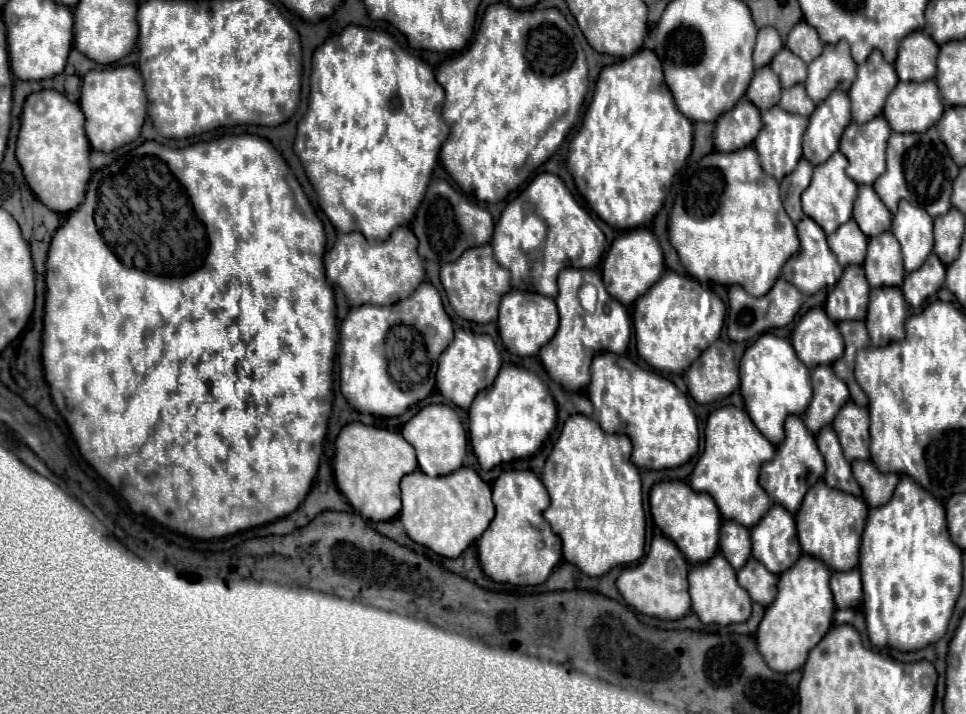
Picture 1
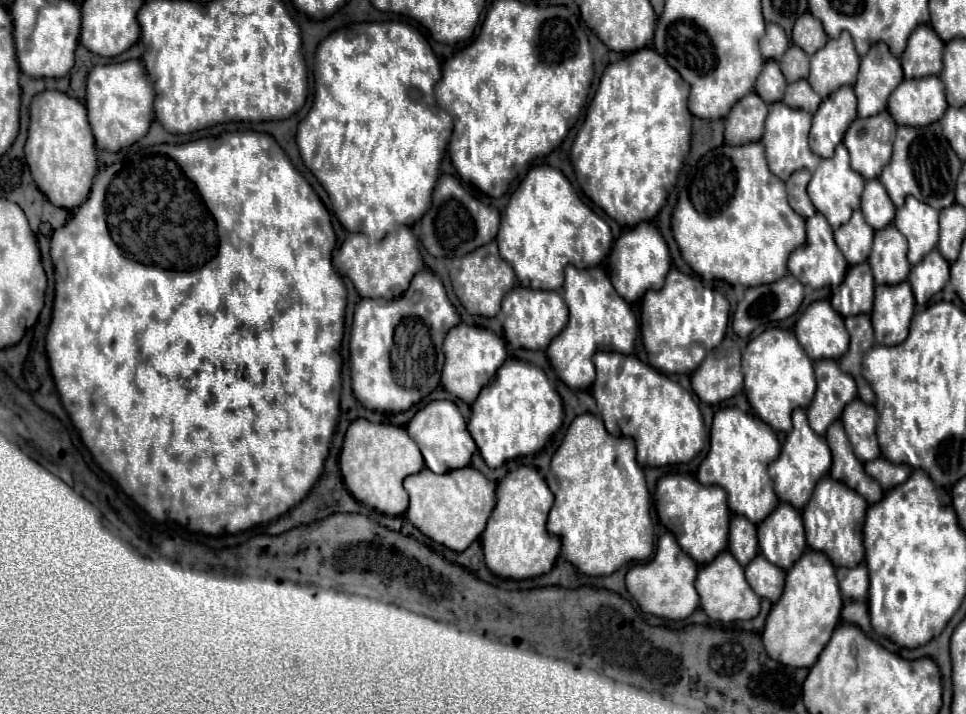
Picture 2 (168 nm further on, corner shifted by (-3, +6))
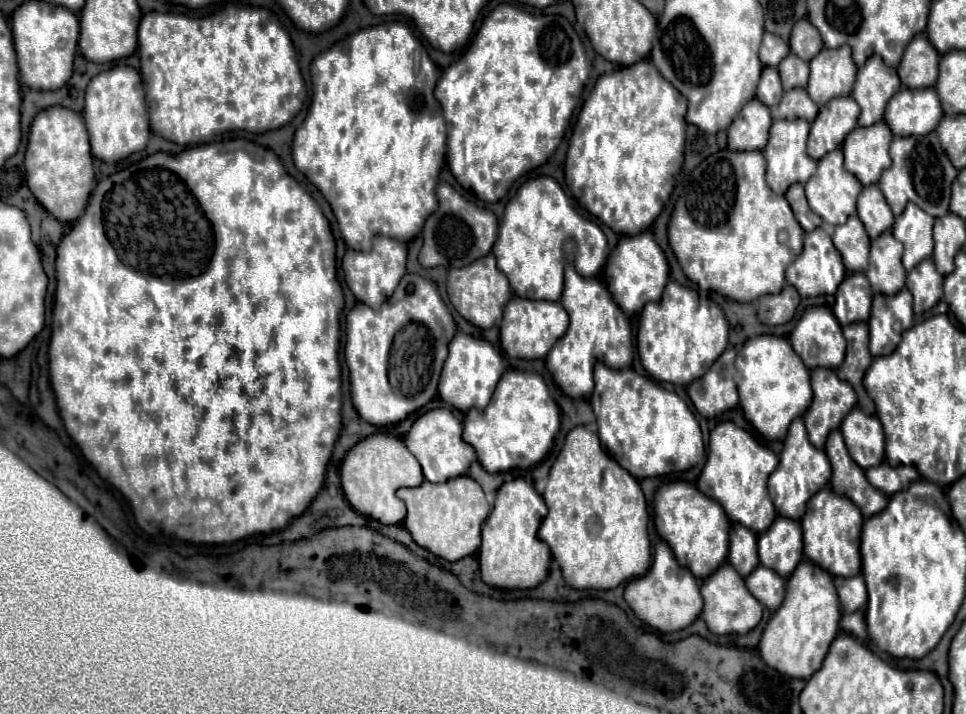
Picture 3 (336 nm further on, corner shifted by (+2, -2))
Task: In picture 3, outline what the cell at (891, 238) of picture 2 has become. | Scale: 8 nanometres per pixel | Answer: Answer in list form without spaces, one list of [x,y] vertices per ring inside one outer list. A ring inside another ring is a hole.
[[[885,231],[879,239],[871,243],[867,279],[873,294],[893,295],[905,285],[905,269],[901,265],[903,245]]]

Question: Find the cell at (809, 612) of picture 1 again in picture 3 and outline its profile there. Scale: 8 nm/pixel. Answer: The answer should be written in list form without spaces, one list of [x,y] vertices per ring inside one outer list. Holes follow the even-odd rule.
[[[801,561],[801,565],[797,565],[797,569],[793,571],[793,577],[787,579],[787,591],[781,609],[773,613],[763,629],[759,643],[761,659],[783,675],[809,679],[821,667],[829,645],[837,635],[839,617],[841,611],[833,577],[819,565]]]

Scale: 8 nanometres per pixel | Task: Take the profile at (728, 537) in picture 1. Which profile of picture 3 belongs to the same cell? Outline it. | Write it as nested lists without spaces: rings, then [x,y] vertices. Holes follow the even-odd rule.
[[[733,525],[729,535],[729,557],[727,561],[741,573],[741,577],[747,577],[757,565],[757,535],[749,533],[743,525]]]

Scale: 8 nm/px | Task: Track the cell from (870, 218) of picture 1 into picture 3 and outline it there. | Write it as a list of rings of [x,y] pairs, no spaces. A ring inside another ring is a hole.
[[[869,185],[861,191],[861,197],[857,201],[857,213],[871,239],[877,239],[893,225],[893,213],[877,185]]]

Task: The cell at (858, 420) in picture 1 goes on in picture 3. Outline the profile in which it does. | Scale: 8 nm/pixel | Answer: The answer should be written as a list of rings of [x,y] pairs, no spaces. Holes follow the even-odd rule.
[[[855,407],[853,413],[849,413],[849,417],[845,417],[841,423],[841,433],[849,455],[859,467],[869,469],[883,463],[885,437],[883,427],[875,415],[865,415]]]

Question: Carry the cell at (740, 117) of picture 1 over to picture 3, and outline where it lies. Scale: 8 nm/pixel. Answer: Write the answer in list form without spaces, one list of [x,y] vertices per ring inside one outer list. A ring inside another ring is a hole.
[[[751,99],[727,129],[727,145],[733,151],[763,149],[769,139],[771,113],[761,101]]]

